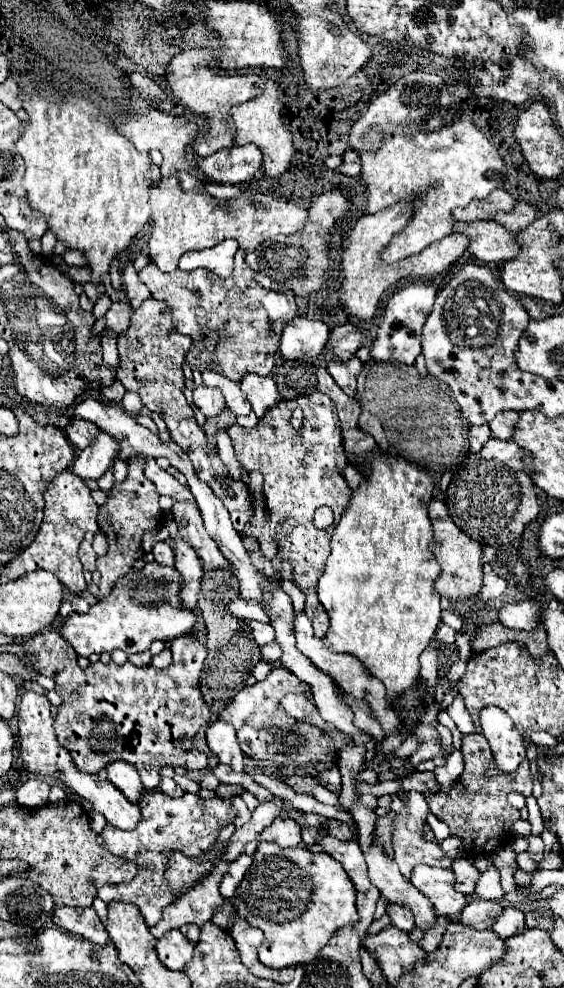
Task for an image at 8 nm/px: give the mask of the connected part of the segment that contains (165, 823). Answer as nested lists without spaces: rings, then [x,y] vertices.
[[[158,791],[146,793],[140,799],[140,809],[142,809],[142,819],[140,819],[136,829],[122,831],[122,829],[116,829],[114,825],[106,825],[102,829],[106,849],[118,857],[132,859],[138,865],[138,873],[130,883],[118,883],[118,885],[110,885],[110,887],[102,887],[98,891],[98,899],[102,899],[104,903],[120,899],[120,901],[130,901],[130,903],[138,905],[142,915],[144,915],[144,921],[152,927],[162,919],[162,911],[170,903],[174,903],[182,893],[186,893],[186,891],[190,891],[202,883],[198,879],[196,883],[180,889],[180,893],[176,895],[176,891],[164,879],[170,855],[174,851],[182,851],[190,859],[204,857],[204,853],[208,853],[212,849],[214,841],[218,839],[220,829],[224,829],[228,823],[234,823],[236,809],[234,809],[230,797],[214,795],[212,799],[202,801],[202,797],[198,797],[198,795],[184,793],[178,799],[170,799]]]

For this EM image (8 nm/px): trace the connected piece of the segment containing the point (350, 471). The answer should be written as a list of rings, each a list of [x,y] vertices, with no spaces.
[[[346,465],[346,467],[342,469],[342,477],[346,479],[346,483],[348,483],[348,487],[350,487],[352,491],[356,491],[356,487],[360,485],[360,481],[364,481],[363,474],[358,473],[352,465]]]

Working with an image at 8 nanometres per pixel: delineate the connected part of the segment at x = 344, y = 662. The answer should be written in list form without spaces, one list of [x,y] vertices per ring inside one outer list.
[[[306,613],[296,615],[294,629],[296,629],[296,647],[298,647],[302,653],[306,653],[306,657],[310,657],[312,663],[314,663],[318,669],[322,669],[324,673],[328,673],[328,675],[336,681],[336,685],[338,685],[340,689],[344,689],[346,695],[350,695],[352,699],[366,701],[366,703],[370,705],[372,713],[376,715],[376,719],[378,719],[378,723],[380,723],[380,727],[382,727],[382,731],[384,731],[386,737],[392,737],[394,733],[400,733],[400,731],[404,729],[404,727],[402,727],[402,721],[400,721],[400,717],[398,717],[398,713],[394,711],[394,707],[388,705],[386,689],[384,689],[382,681],[376,679],[374,675],[370,675],[370,671],[364,667],[364,663],[362,663],[356,655],[350,655],[350,653],[334,653],[332,649],[328,649],[328,647],[324,645],[324,641],[314,635],[312,623],[310,623],[310,619],[306,617]]]

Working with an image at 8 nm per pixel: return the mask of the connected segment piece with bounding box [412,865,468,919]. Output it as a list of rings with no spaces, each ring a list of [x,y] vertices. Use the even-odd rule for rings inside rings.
[[[418,865],[412,871],[412,885],[430,899],[436,913],[454,919],[468,905],[468,897],[454,889],[454,873],[450,869],[438,869],[428,865]]]

